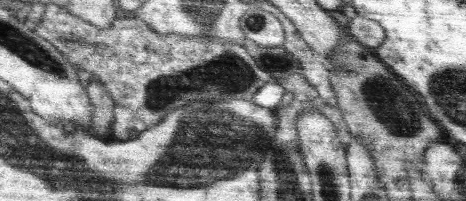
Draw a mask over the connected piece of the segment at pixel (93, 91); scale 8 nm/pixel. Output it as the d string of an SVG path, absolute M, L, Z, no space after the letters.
M97 77L92 79L88 91L95 107L93 133L100 138L110 139L113 137L116 121L115 99Z

